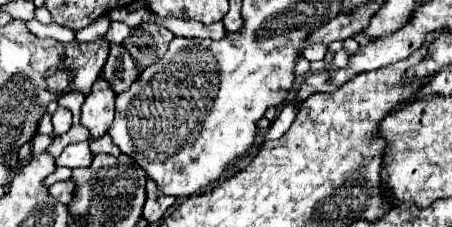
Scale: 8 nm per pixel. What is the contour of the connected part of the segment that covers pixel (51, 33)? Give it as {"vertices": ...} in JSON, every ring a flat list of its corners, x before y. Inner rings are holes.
{"vertices":[[29,20,29,22,27,22,27,28,31,28,33,34,39,36,39,38,55,38,55,40,59,40,59,42,71,42,71,40,75,38,75,32,73,32,73,30,63,28,63,26,59,26,59,24,49,24,49,26,45,26,45,24,39,24,37,20]]}

